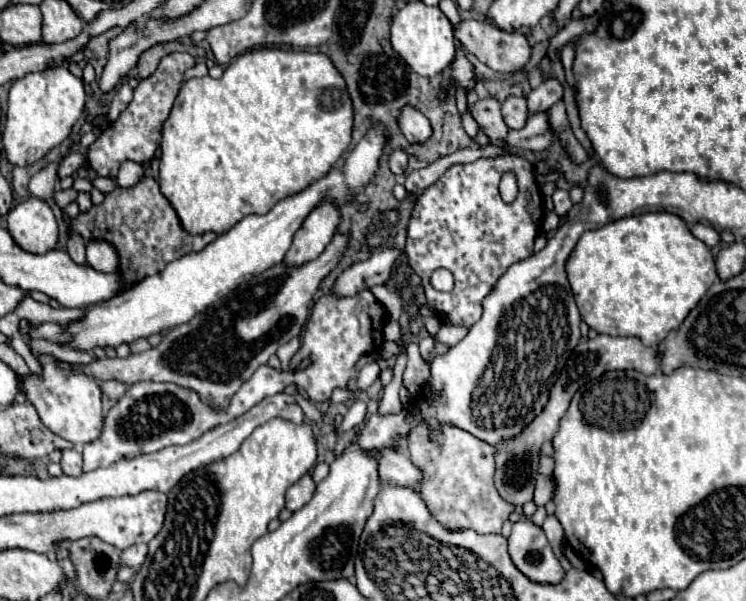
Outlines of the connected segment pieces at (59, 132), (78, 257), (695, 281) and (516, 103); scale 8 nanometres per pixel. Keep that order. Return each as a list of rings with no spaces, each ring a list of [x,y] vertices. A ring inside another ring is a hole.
[[[51,66],[15,80],[9,88],[9,108],[1,142],[7,160],[15,166],[27,166],[41,160],[51,148],[59,146],[73,130],[73,124],[85,110],[85,84],[65,66]]]
[[[69,232],[69,238],[67,238],[67,252],[69,256],[75,260],[75,262],[85,262],[85,240],[79,236],[79,234],[73,234]]]
[[[651,212],[585,232],[571,252],[567,276],[589,328],[609,336],[635,336],[647,346],[657,346],[705,296],[717,270],[711,250],[693,236],[683,218]]]
[[[509,96],[503,104],[501,104],[501,114],[503,120],[509,128],[523,128],[527,118],[529,118],[529,110],[527,110],[527,102],[525,98],[517,98],[517,96]]]

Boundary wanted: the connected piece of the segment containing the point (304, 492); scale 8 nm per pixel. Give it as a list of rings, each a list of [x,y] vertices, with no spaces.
[[[305,474],[299,482],[295,482],[287,492],[285,492],[285,508],[289,512],[299,510],[301,506],[305,506],[311,496],[315,492],[315,482],[311,480],[311,474]]]

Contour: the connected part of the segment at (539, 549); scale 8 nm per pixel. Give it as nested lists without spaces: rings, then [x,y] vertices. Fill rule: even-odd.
[[[529,518],[513,524],[513,532],[509,536],[509,554],[513,564],[535,582],[557,584],[565,576],[565,570],[553,554],[543,528],[535,526]]]

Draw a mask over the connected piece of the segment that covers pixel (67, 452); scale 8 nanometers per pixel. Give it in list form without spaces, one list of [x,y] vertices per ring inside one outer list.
[[[65,448],[61,450],[61,468],[63,468],[63,474],[67,476],[81,476],[81,452],[77,448]]]

